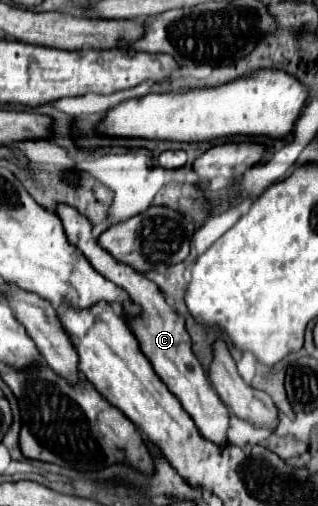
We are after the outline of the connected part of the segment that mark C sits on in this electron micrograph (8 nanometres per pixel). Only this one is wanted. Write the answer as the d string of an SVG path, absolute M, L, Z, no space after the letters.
M66 204L62 208L58 208L56 214L60 216L60 220L64 224L64 230L66 230L66 236L70 240L70 244L80 248L82 254L90 260L90 264L102 276L106 276L110 282L124 288L128 292L128 296L134 298L134 302L142 306L142 314L138 318L130 320L130 328L132 328L134 336L138 338L144 356L154 366L154 372L164 380L168 390L180 400L182 408L192 416L192 420L196 422L200 432L216 444L226 444L226 430L228 430L228 422L230 422L230 412L222 404L222 400L218 398L214 388L210 386L210 382L208 382L208 378L202 370L200 360L192 352L192 342L190 342L190 336L184 328L184 318L180 318L166 304L162 292L158 290L158 286L154 282L146 280L142 274L138 274L130 266L124 266L120 262L116 262L108 252L104 252L98 246L98 242L92 234L92 224L86 220L86 216L82 216L80 212L74 212L74 208L66 208Z

